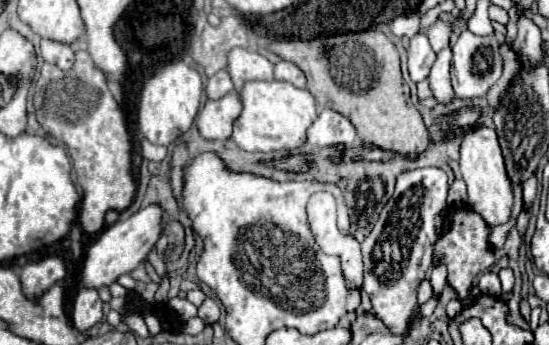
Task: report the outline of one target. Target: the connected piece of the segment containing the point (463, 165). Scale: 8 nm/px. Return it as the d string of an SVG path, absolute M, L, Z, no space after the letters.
M478 123L476 127L464 131L462 145L460 145L460 173L464 183L468 185L468 205L476 213L480 213L490 227L506 223L510 219L510 207L514 195L512 195L510 179L506 177L496 131L492 127Z

